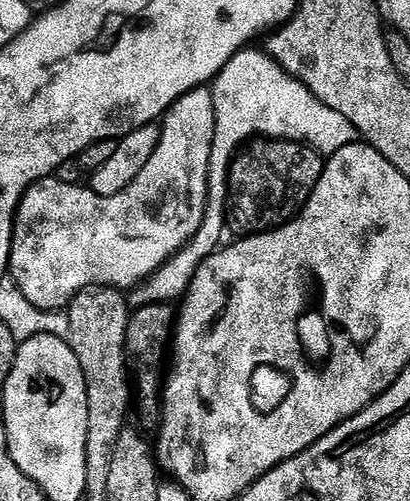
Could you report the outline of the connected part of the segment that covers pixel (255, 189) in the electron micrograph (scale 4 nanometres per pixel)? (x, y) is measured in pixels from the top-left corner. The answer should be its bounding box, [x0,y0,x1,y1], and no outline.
[228,137,326,236]

